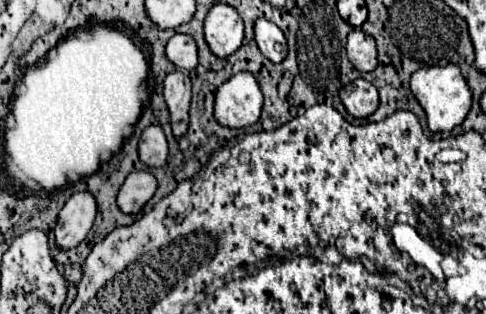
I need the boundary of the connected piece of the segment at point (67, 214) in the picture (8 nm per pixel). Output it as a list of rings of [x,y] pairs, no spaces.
[[[87,191],[73,193],[57,217],[55,239],[57,239],[59,247],[71,249],[71,247],[79,245],[87,237],[87,233],[95,221],[95,213],[97,213],[97,205],[95,205],[95,197],[91,197],[91,193],[87,193]]]

